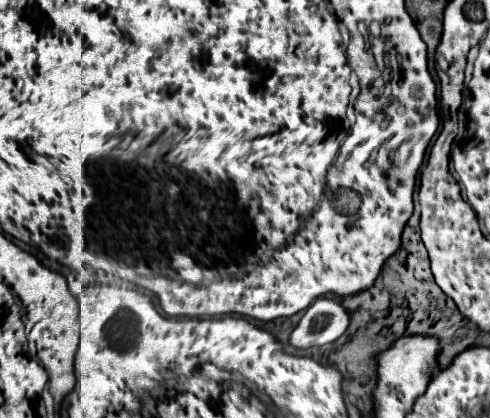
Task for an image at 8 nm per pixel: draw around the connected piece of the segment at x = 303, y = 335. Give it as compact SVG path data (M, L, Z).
M318 299L312 303L296 329L288 337L288 345L308 349L334 343L348 327L348 313L334 299Z

